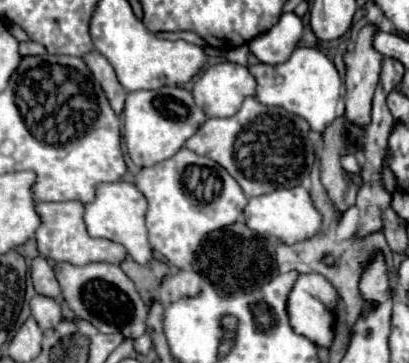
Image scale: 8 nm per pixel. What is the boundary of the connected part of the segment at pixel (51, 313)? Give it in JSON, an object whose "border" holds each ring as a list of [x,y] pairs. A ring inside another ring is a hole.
{"border":[[[33,296],[31,300],[31,314],[37,320],[37,324],[47,330],[53,328],[61,320],[61,306],[49,298],[49,296]]]}

